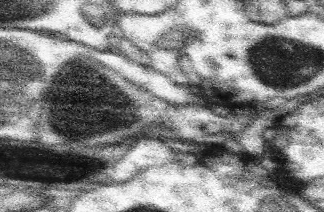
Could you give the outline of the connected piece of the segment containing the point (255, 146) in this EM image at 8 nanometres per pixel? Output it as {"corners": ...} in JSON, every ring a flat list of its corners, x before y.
{"corners":[[266,110,263,114,259,114,251,124,243,132,239,132,235,138,239,140,243,147,243,154,254,160,261,160,269,154,263,133,267,129,273,128,279,119,275,110]]}

